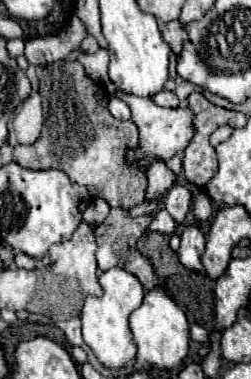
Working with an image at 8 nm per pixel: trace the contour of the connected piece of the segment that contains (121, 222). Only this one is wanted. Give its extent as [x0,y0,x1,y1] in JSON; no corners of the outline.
[95,209,157,289]

